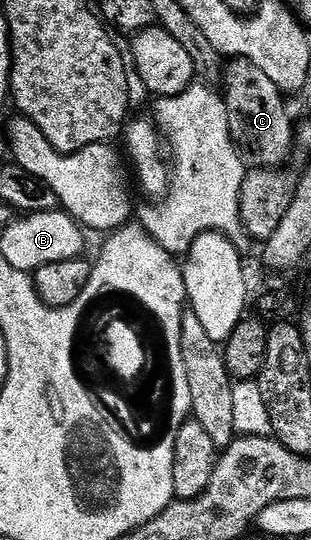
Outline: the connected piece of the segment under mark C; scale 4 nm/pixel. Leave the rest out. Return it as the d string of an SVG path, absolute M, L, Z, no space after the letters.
M232 59L222 69L222 96L232 122L232 139L245 166L252 169L278 169L294 153L294 120L284 106L285 94L266 79L249 61Z

